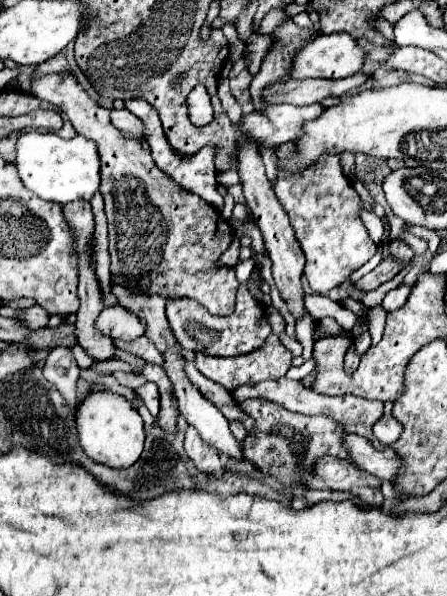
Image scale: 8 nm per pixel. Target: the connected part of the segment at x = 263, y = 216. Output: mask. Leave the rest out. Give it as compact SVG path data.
M241 143L239 145L237 171L239 171L239 177L241 177L241 185L243 185L247 207L249 207L253 219L257 221L257 225L259 225L259 229L263 233L269 257L273 261L273 277L275 277L277 289L281 293L281 299L287 303L289 313L297 321L297 319L307 315L307 309L305 309L305 289L301 285L301 275L303 275L303 267L305 267L305 255L303 255L297 239L295 239L293 227L291 227L283 207L279 205L279 201L277 201L277 197L273 193L273 185L265 177L265 167L263 167L261 155L257 153L257 145L253 145L253 143Z

